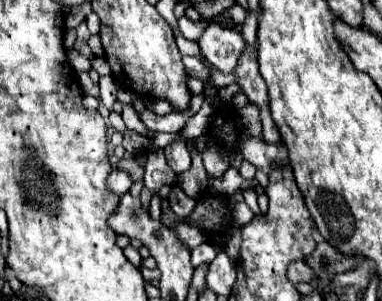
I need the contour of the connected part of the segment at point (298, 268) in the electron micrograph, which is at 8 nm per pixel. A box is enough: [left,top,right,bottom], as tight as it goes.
[288,261,312,283]

